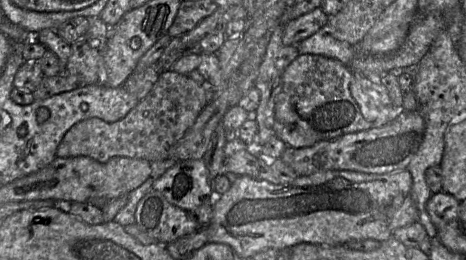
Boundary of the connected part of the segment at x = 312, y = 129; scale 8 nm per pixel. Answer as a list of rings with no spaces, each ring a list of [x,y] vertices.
[[[299,54],[282,74],[281,90],[275,98],[275,119],[299,126],[317,141],[372,128],[373,125],[363,117],[350,92],[353,74],[349,66],[337,59]]]

